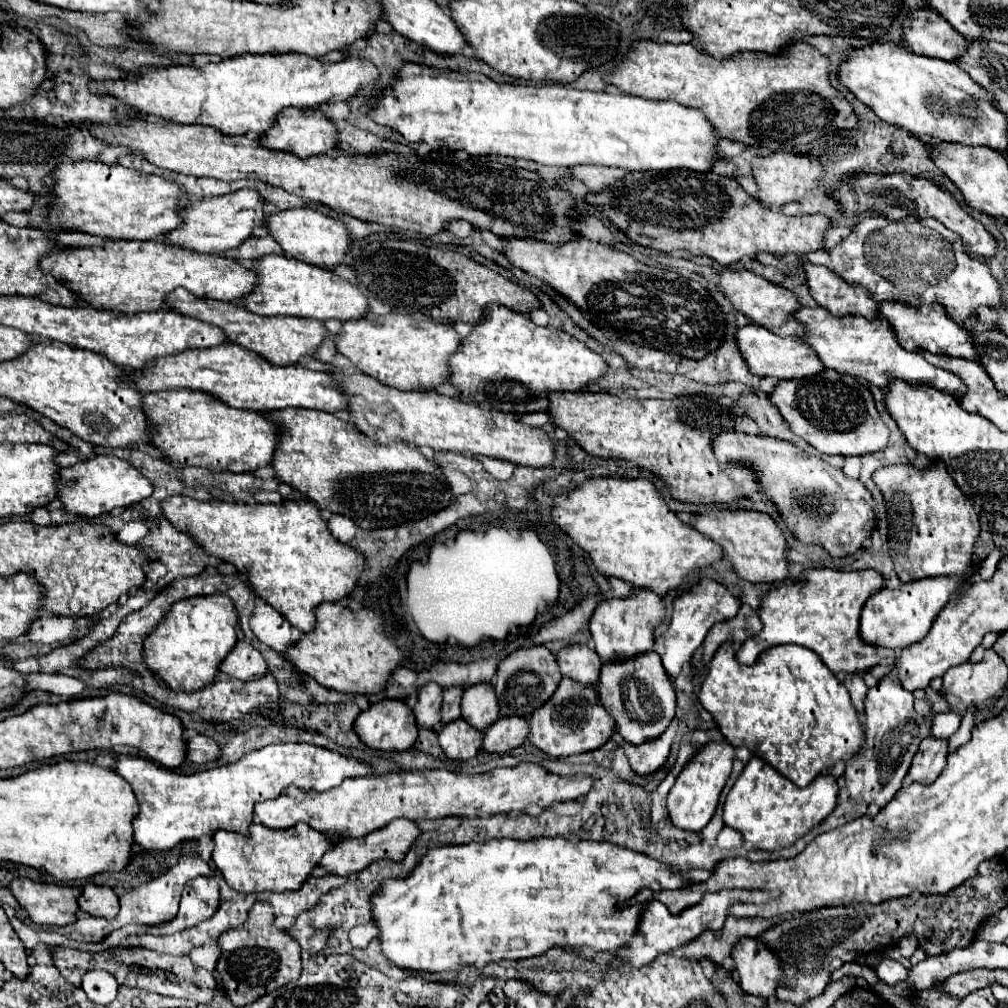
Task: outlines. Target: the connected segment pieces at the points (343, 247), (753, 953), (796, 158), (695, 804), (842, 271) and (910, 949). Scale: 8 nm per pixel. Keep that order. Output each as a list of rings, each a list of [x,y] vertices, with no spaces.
[[[308,207],[272,213],[266,217],[264,225],[266,225],[270,237],[284,249],[284,253],[288,253],[294,259],[302,259],[304,263],[316,265],[316,267],[338,265],[350,245],[350,235],[342,221],[328,217],[316,209],[308,209]]]
[[[740,939],[732,949],[732,957],[736,961],[740,987],[744,993],[764,999],[776,993],[776,987],[782,979],[782,963],[762,943],[762,939]]]
[[[774,153],[768,157],[754,157],[752,159],[752,175],[758,185],[758,193],[754,195],[754,199],[758,199],[764,207],[782,207],[788,201],[798,201],[806,193],[812,191],[812,187],[822,177],[822,173],[824,173],[822,165],[804,155]]]
[[[712,741],[706,743],[702,749],[698,749],[696,755],[684,765],[674,787],[668,793],[668,811],[676,827],[688,831],[700,831],[712,819],[718,807],[720,793],[726,785],[726,779],[730,777],[732,761],[734,761],[734,747],[726,741]]]
[[[866,217],[858,221],[850,235],[828,251],[832,271],[850,285],[864,287],[874,301],[894,299],[908,305],[940,303],[948,317],[962,323],[980,305],[1002,305],[1000,283],[980,259],[962,251],[962,239],[936,219],[890,221],[886,217]]]
[[[908,935],[908,937],[900,939],[898,947],[900,949],[900,953],[902,953],[902,957],[904,957],[904,959],[910,959],[910,957],[912,957],[912,953],[916,951],[916,947],[918,947],[918,941],[914,939],[914,935]]]

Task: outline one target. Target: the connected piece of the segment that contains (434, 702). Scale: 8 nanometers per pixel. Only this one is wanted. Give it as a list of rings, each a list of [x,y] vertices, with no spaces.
[[[426,683],[424,687],[420,687],[418,703],[414,707],[416,723],[424,729],[438,727],[442,723],[440,709],[442,709],[442,687],[438,687],[438,683]]]

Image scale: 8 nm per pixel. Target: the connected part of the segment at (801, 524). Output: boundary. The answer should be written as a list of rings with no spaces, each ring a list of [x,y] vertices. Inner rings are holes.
[[[722,431],[714,435],[712,451],[718,459],[718,463],[740,463],[752,469],[756,475],[758,485],[762,487],[762,495],[770,499],[776,505],[778,515],[784,519],[790,533],[800,539],[802,543],[816,543],[822,545],[832,557],[846,557],[862,547],[862,543],[870,537],[870,531],[874,529],[874,509],[870,503],[866,503],[860,495],[870,495],[866,487],[858,479],[848,479],[840,469],[830,467],[820,457],[812,457],[802,453],[796,445],[774,439],[774,437],[760,437],[760,435],[746,435],[736,431]]]

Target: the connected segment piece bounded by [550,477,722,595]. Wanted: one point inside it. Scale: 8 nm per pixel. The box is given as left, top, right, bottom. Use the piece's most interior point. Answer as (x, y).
(623, 524)

